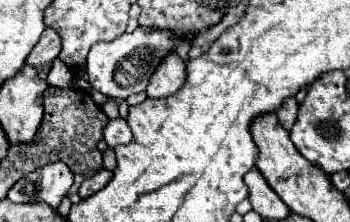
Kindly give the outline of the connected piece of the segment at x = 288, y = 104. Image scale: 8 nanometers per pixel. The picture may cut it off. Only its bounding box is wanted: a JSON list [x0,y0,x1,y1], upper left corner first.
[276,97,298,131]

